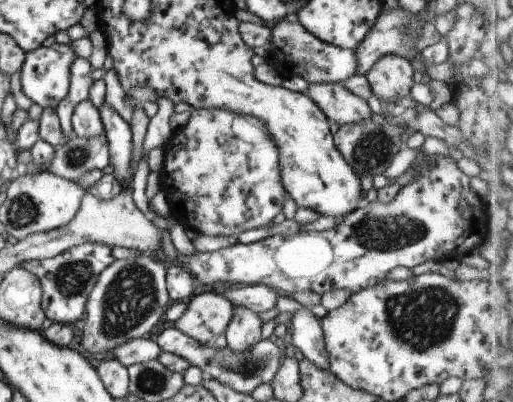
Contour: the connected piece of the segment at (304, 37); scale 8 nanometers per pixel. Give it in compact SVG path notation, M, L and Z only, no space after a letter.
M280 21L272 30L271 43L265 47L284 77L301 76L307 83L343 83L356 75L358 61L353 51L318 40L300 23Z

